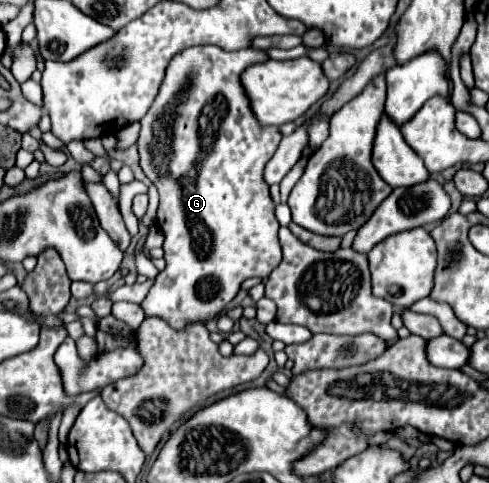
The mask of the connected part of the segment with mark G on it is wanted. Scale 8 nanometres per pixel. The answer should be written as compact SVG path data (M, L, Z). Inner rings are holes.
M193 46L193 48L187 48L183 52L179 52L171 64L167 66L167 72L165 72L165 80L161 84L161 90L153 102L153 106L149 108L149 112L141 118L141 132L139 132L139 140L137 140L137 146L139 146L139 156L141 156L141 168L145 172L145 176L157 186L159 190L159 210L157 210L157 224L161 226L163 234L165 234L165 244L163 244L163 250L165 250L165 270L157 274L153 286L149 288L149 294L147 298L141 302L141 308L145 312L145 316L159 316L159 318L165 318L169 322L169 326L173 326L175 330L185 330L185 326L191 326L193 322L209 322L209 320L217 320L217 316L225 310L225 306L237 296L239 292L239 286L243 280L247 278L267 278L271 274L271 270L281 262L281 244L277 242L277 230L279 230L279 222L275 218L275 204L269 196L269 184L265 182L263 178L263 172L265 172L265 166L269 162L269 158L275 154L279 142L281 142L281 134L279 134L279 128L277 126L257 126L257 120L253 118L251 110L249 110L249 100L243 92L243 86L239 82L239 74L255 64L255 62L263 62L267 60L265 52L263 50L257 50L257 48L247 48L247 50L235 50L235 52L227 52L227 50L221 50L219 46ZM155 126L163 128L165 132L165 138L169 142L163 142L163 140L157 140L157 134L155 134Z

